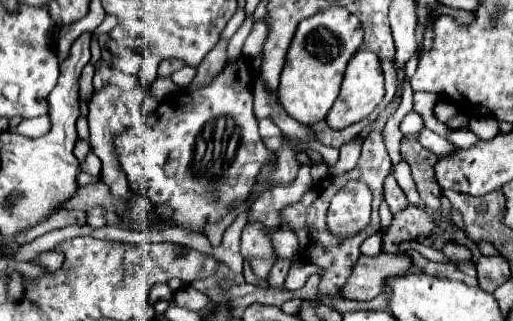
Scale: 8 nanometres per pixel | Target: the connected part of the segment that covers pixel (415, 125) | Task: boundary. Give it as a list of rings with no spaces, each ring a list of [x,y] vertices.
[[[409,112],[405,116],[405,120],[401,122],[401,132],[403,134],[417,134],[425,128],[425,122],[423,122],[423,116],[419,116],[417,112]]]

